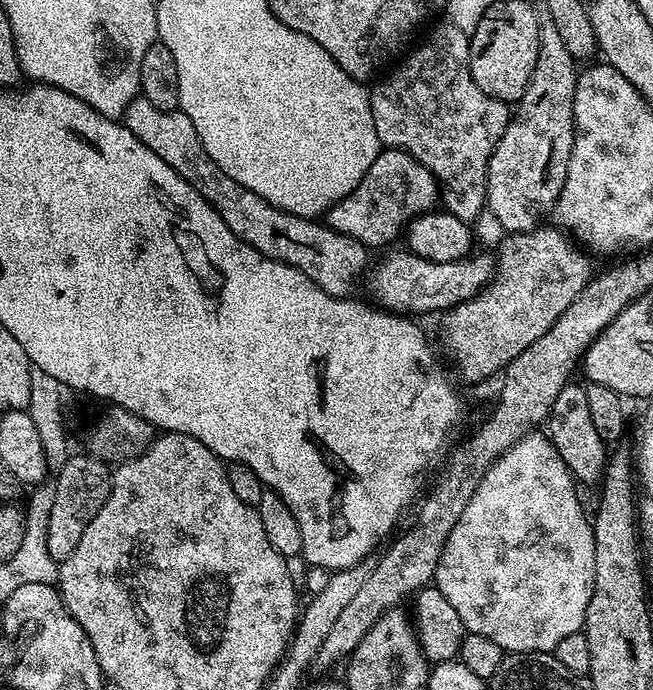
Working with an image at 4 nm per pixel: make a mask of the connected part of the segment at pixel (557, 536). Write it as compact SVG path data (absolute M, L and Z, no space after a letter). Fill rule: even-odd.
M532 430L525 434L517 444L510 446L486 470L482 482L478 482L478 490L474 490L474 498L470 498L466 510L462 510L462 518L450 530L450 538L446 538L446 546L442 550L442 558L438 558L438 570L434 587L446 594L450 606L462 618L465 629L474 634L482 634L482 638L490 638L505 653L513 652L551 652L555 653L558 642L569 634L581 631L586 618L586 606L590 606L590 594L594 594L594 534L589 513L584 513L580 505L580 496L576 493L577 481L573 480L566 462L554 450L551 440L540 430Z

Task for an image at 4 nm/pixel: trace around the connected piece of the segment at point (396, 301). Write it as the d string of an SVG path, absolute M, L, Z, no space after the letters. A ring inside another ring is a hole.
M407 250L388 256L380 265L367 273L366 284L372 291L371 299L381 309L393 314L416 314L412 312L436 312L443 314L448 309L474 298L488 284L494 275L494 260L479 250L450 262L430 262L418 258Z

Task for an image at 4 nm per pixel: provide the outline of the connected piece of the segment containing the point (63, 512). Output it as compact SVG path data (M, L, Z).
M87 454L69 455L65 465L55 473L54 506L51 507L49 534L46 547L50 556L57 562L70 558L74 554L74 546L82 542L82 530L90 526L90 518L102 510L106 498L110 494L112 472L109 465L96 456Z

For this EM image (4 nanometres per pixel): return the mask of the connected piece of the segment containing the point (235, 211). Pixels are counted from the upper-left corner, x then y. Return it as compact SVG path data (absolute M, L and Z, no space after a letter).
M139 95L126 106L122 123L142 142L142 146L150 146L170 170L174 170L230 226L230 230L239 240L249 244L254 250L261 252L266 258L274 258L283 264L294 266L306 278L314 281L319 288L326 290L331 296L347 297L348 292L369 271L369 249L362 242L350 238L346 234L338 234L327 223L317 222L306 216L291 216L280 208L272 208L270 202L258 198L250 190L241 188L234 178L230 178L204 153L202 142L198 138L198 130L194 130L194 122L186 118L179 110L167 112L158 110L158 106L150 106L144 95Z

